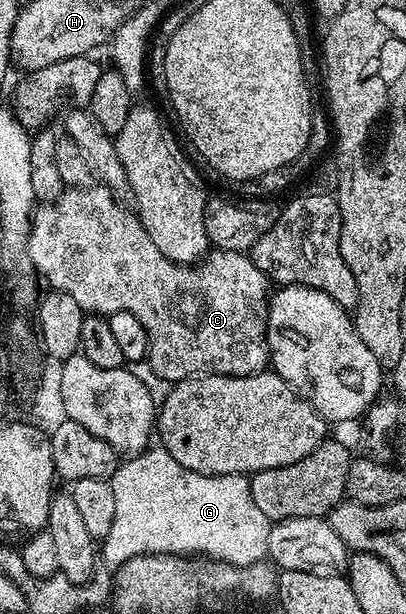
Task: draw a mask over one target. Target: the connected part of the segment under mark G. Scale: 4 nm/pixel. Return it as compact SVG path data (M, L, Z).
M147 448L143 454L127 457L108 481L116 495L116 516L112 519L108 536L100 542L100 558L107 567L123 566L137 554L205 556L233 566L251 566L267 557L268 532L272 523L260 508L256 508L250 480L245 474L192 472L176 464L167 450Z

